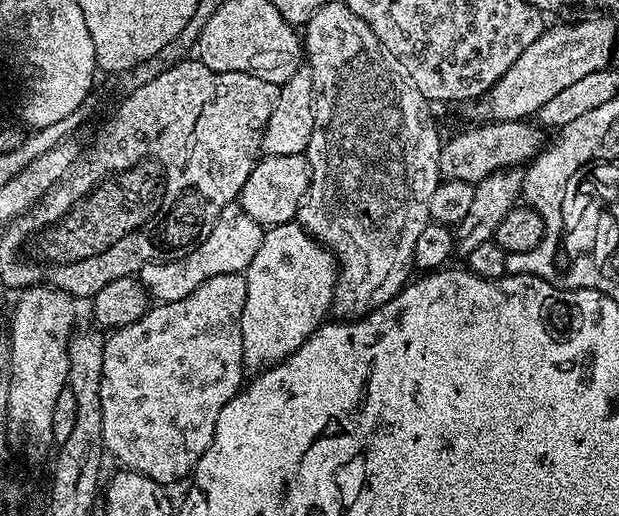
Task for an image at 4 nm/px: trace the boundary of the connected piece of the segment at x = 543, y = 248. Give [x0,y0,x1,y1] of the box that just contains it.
[506,148,590,279]

